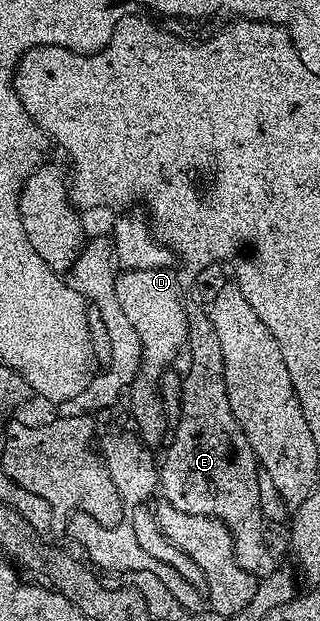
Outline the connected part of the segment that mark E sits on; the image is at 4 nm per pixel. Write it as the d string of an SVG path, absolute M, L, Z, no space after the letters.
M195 301L192 308L192 362L193 371L189 375L189 380L185 383L184 394L184 414L178 420L177 425L174 428L173 443L170 448L165 452L165 460L163 461L164 475L162 480L165 484L165 495L167 500L172 506L180 511L186 511L190 516L208 516L208 514L221 514L221 518L225 518L225 522L229 522L228 534L233 541L234 560L238 565L243 565L247 568L247 572L259 572L260 574L267 574L271 572L271 567L267 561L267 554L265 554L265 546L263 543L263 535L257 531L257 521L263 517L263 510L261 510L261 486L257 483L257 476L259 477L259 465L256 456L253 454L251 444L248 443L247 436L244 435L243 428L237 422L235 416L232 414L231 404L228 403L227 388L224 384L224 368L223 368L223 356L219 348L219 336L215 336L215 328L211 324L209 319L209 311L200 301Z

